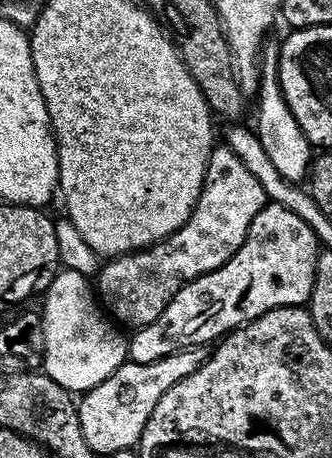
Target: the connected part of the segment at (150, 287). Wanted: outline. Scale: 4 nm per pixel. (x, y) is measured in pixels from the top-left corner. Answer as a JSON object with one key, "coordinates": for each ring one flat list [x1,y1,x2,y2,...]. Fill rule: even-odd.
{"coordinates":[[215,145,207,162,203,191,199,194,189,221,169,237,142,251,108,258,98,268,97,295,106,314,124,328,138,329,157,321,165,305,177,297,179,290,210,271,221,269,245,241,253,217,261,213,269,200,265,189,245,169,245,164,226,145]]}

